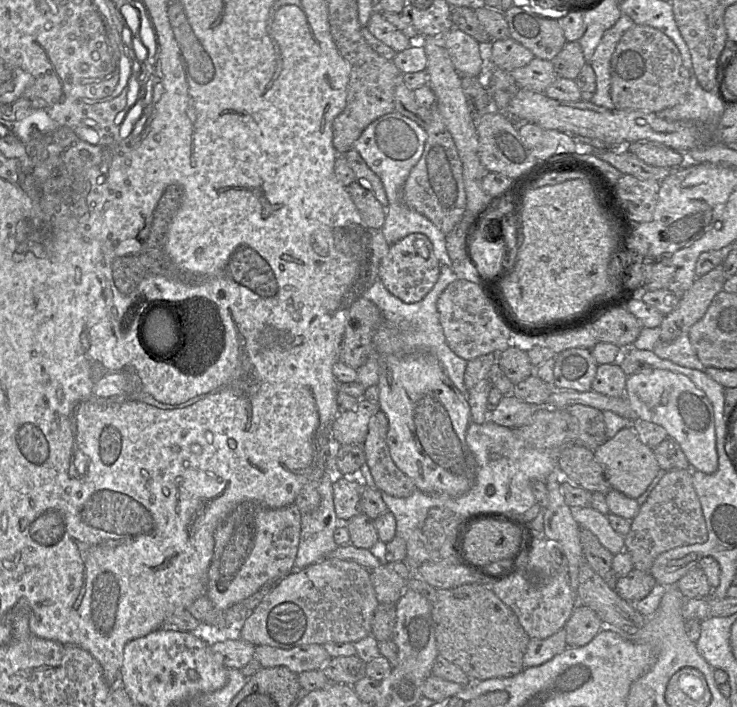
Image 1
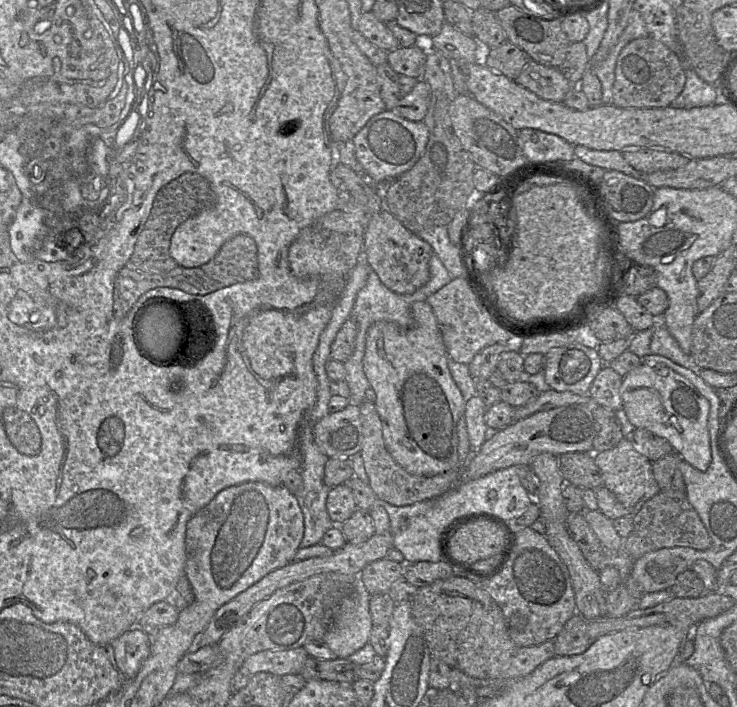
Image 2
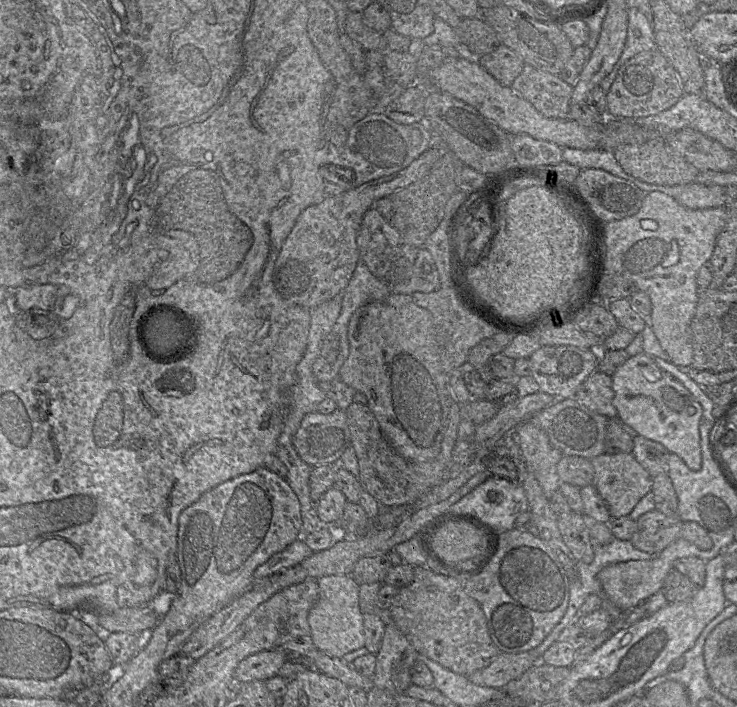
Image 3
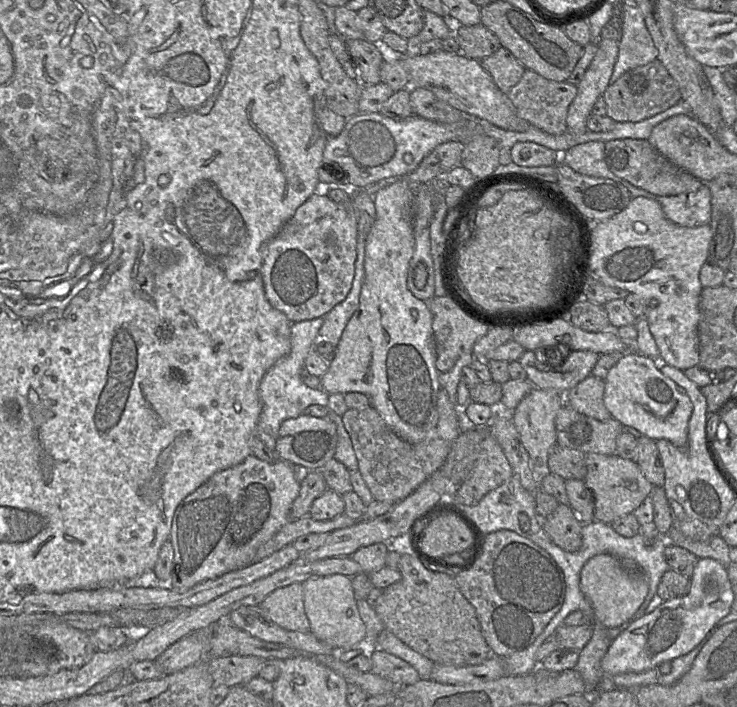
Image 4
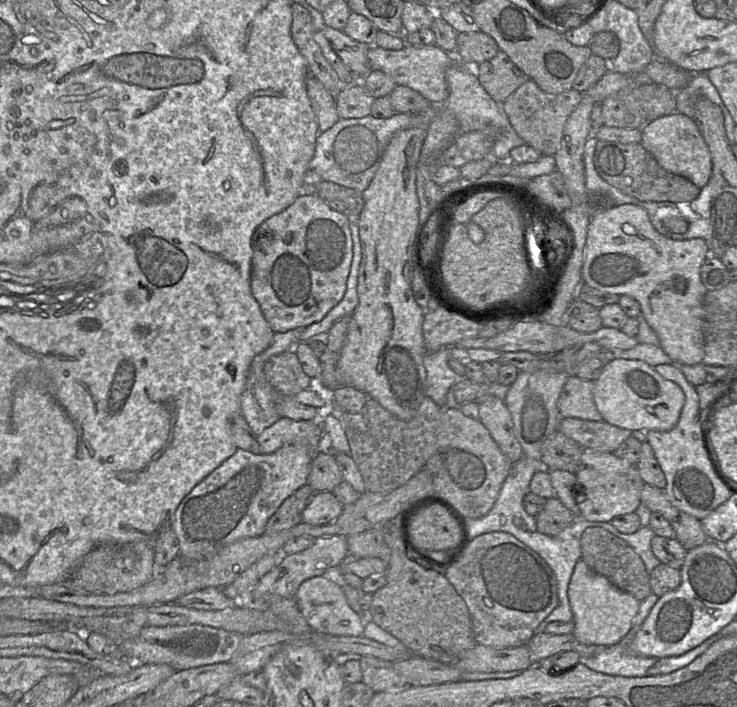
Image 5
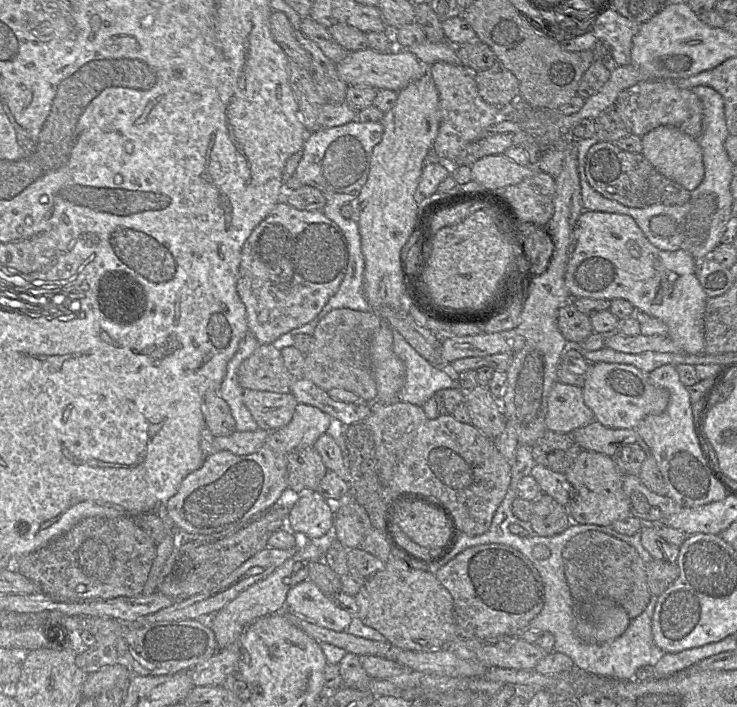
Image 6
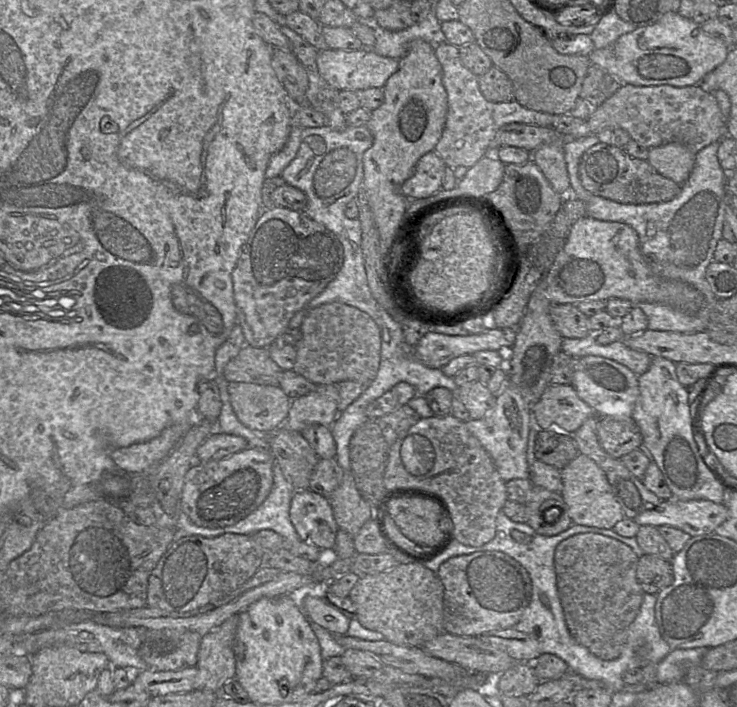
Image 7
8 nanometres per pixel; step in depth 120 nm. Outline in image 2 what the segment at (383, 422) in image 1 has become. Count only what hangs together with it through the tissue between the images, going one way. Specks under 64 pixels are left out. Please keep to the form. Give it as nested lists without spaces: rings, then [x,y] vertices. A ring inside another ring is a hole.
[[[364,401],[359,405],[359,409],[363,435],[359,454],[364,462],[365,471],[368,476],[368,485],[379,500],[383,500],[394,506],[411,505],[441,496],[459,482],[461,471],[465,468],[472,456],[472,448],[468,438],[464,414],[461,414],[457,423],[457,467],[433,476],[421,476],[408,473],[393,459],[386,449],[382,435],[381,420],[374,403]]]

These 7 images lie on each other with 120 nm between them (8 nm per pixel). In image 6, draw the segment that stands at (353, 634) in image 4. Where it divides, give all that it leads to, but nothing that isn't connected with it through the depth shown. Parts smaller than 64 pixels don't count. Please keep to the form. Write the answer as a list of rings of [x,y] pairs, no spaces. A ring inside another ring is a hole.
[[[310,580],[293,587],[286,598],[286,610],[317,626],[347,632],[353,616],[340,608]]]

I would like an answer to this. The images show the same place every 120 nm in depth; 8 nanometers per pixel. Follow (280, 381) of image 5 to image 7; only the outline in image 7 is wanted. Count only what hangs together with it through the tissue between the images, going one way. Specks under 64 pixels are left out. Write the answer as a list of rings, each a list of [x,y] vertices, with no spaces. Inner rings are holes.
[[[245,345],[224,367],[228,382],[279,386],[282,369],[270,357],[268,348]]]

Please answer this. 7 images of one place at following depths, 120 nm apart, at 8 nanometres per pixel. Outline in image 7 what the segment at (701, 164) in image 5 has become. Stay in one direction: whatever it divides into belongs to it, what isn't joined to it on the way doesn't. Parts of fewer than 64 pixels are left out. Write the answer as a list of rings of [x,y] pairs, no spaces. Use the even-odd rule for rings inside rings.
[[[672,142],[649,149],[647,161],[662,176],[684,184],[695,165],[696,154],[686,146]]]

